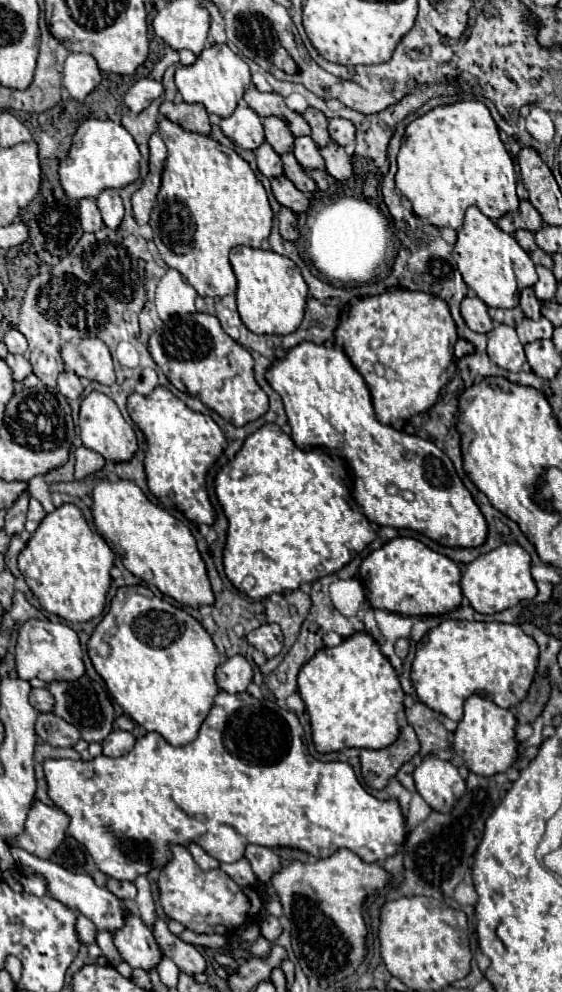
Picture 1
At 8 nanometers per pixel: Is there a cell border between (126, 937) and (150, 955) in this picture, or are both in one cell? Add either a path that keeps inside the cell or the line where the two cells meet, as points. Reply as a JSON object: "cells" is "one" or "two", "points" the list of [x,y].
{"cells":"one","points":[[131,951]]}

